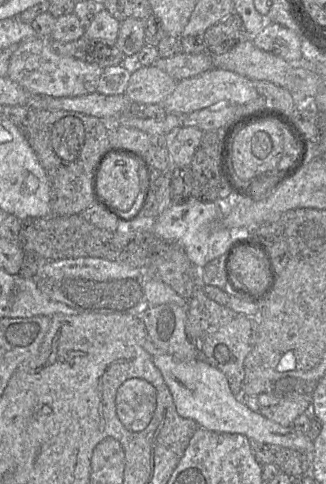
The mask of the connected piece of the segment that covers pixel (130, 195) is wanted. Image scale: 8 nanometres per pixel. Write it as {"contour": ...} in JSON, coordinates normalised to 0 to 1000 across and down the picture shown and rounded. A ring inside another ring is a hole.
{"contour":[[[365,318],[337,320],[294,362],[291,386],[307,413],[383,440],[402,432],[429,397],[420,337]]]}

